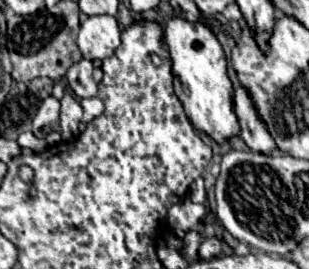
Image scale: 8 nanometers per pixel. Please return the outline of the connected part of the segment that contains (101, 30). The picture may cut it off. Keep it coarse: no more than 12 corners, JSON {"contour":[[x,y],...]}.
{"contour":[[90,16],[76,40],[84,58],[108,58],[120,46],[114,16]]}

